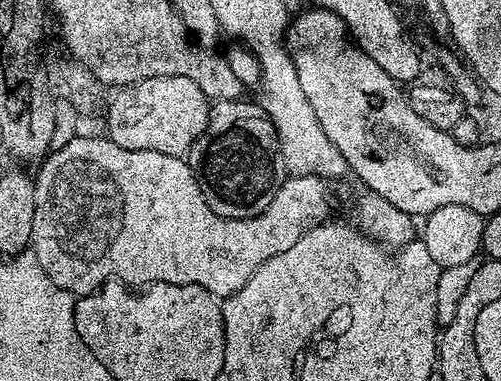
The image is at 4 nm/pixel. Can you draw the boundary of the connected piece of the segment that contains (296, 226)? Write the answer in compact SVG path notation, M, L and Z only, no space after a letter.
M107 136L91 139L73 138L66 147L50 153L40 163L39 169L41 171L35 174L37 187L35 188L35 224L33 225L31 252L37 257L37 265L43 268L43 272L50 280L74 296L92 294L106 282L116 280L124 282L130 288L144 288L155 282L166 282L176 286L195 284L207 288L207 292L216 294L218 299L224 300L229 295L239 292L239 288L243 288L243 284L247 284L247 280L251 280L251 276L255 276L255 272L261 265L267 264L267 260L271 260L271 256L279 256L279 252L287 252L287 248L291 248L295 244L295 240L299 240L299 236L303 236L306 230L310 230L313 226L322 225L330 217L330 183L324 178L308 174L307 176L286 177L275 192L271 204L267 204L267 208L263 208L263 212L259 212L255 217L224 218L216 214L207 204L207 200L193 175L193 169L184 157L176 158L158 150L119 148L119 144L115 144Z

